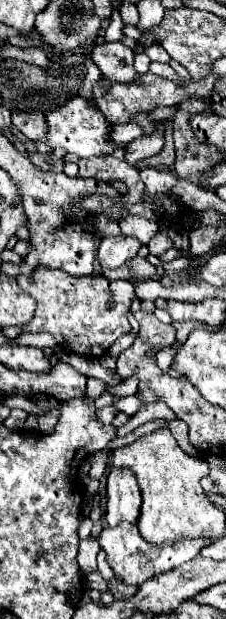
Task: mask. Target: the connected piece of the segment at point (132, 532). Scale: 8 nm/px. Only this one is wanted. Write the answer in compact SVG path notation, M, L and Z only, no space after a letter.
M121 522L115 528L103 528L99 534L99 544L107 554L107 562L113 568L113 572L121 578L123 584L133 584L133 586L141 586L145 580L155 578L159 574L165 574L177 566L181 566L183 562L193 560L199 550L203 546L209 546L209 540L183 540L183 542L175 542L175 544L163 544L163 546L153 546L147 540L141 538L137 526L129 524L129 522Z

